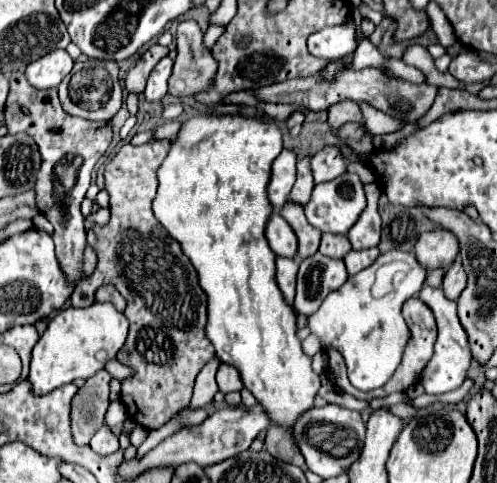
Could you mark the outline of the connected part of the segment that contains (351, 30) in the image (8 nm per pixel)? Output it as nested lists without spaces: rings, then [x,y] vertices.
[[[352,7],[344,23],[312,33],[308,37],[308,51],[314,57],[332,59],[332,61],[350,57],[350,53],[354,53],[360,41],[364,39],[360,23],[362,23],[362,15],[356,7]]]

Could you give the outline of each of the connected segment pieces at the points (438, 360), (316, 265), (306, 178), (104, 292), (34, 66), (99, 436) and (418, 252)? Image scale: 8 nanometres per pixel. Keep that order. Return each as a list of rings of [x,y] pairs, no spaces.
[[[424,285],[420,291],[420,299],[432,309],[432,313],[436,315],[436,323],[438,323],[438,341],[436,341],[436,349],[432,359],[426,365],[426,373],[420,373],[420,383],[424,385],[424,389],[434,389],[430,393],[446,393],[450,389],[456,389],[464,383],[466,373],[470,369],[472,363],[472,353],[470,353],[470,343],[468,343],[468,335],[464,331],[464,327],[460,325],[458,313],[456,313],[456,303],[446,299],[442,289],[434,289]]]
[[[314,253],[300,263],[296,301],[294,307],[302,315],[310,315],[320,307],[324,297],[344,285],[348,279],[346,265],[342,259],[332,259],[320,253]]]
[[[306,155],[304,159],[298,161],[298,179],[296,179],[288,199],[304,205],[304,203],[308,203],[312,189],[314,189],[314,179],[312,179],[312,169],[310,169],[310,155]]]
[[[102,285],[102,287],[96,291],[96,301],[110,301],[110,303],[114,303],[114,307],[116,307],[118,311],[124,311],[124,307],[126,307],[124,297],[118,293],[118,289],[116,289],[114,285]]]
[[[50,51],[44,59],[30,63],[26,67],[26,79],[36,89],[52,89],[70,73],[74,61],[66,51]]]
[[[102,425],[98,433],[92,437],[92,449],[100,455],[108,455],[118,449],[118,437],[112,433],[108,425]]]
[[[434,229],[420,235],[420,239],[414,245],[414,255],[426,271],[438,267],[446,269],[454,263],[458,255],[458,241],[446,229]]]

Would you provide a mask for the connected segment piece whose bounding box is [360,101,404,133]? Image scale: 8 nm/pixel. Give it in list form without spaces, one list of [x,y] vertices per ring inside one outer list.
[[[364,101],[360,103],[360,111],[362,111],[362,117],[364,117],[364,125],[370,133],[392,133],[392,131],[396,131],[404,125],[402,119],[390,117],[390,115],[378,111]]]

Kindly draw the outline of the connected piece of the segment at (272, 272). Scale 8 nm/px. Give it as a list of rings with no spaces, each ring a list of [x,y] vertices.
[[[204,115],[184,121],[184,127],[174,139],[168,157],[158,167],[160,185],[154,199],[154,215],[180,243],[184,255],[196,267],[198,283],[208,295],[206,337],[214,345],[216,357],[240,371],[244,387],[252,391],[276,425],[292,427],[294,419],[314,405],[320,377],[312,371],[310,357],[304,355],[296,337],[296,317],[292,307],[284,303],[278,289],[276,255],[264,235],[266,223],[274,209],[268,199],[270,167],[280,151],[282,133],[272,119],[246,115]]]

